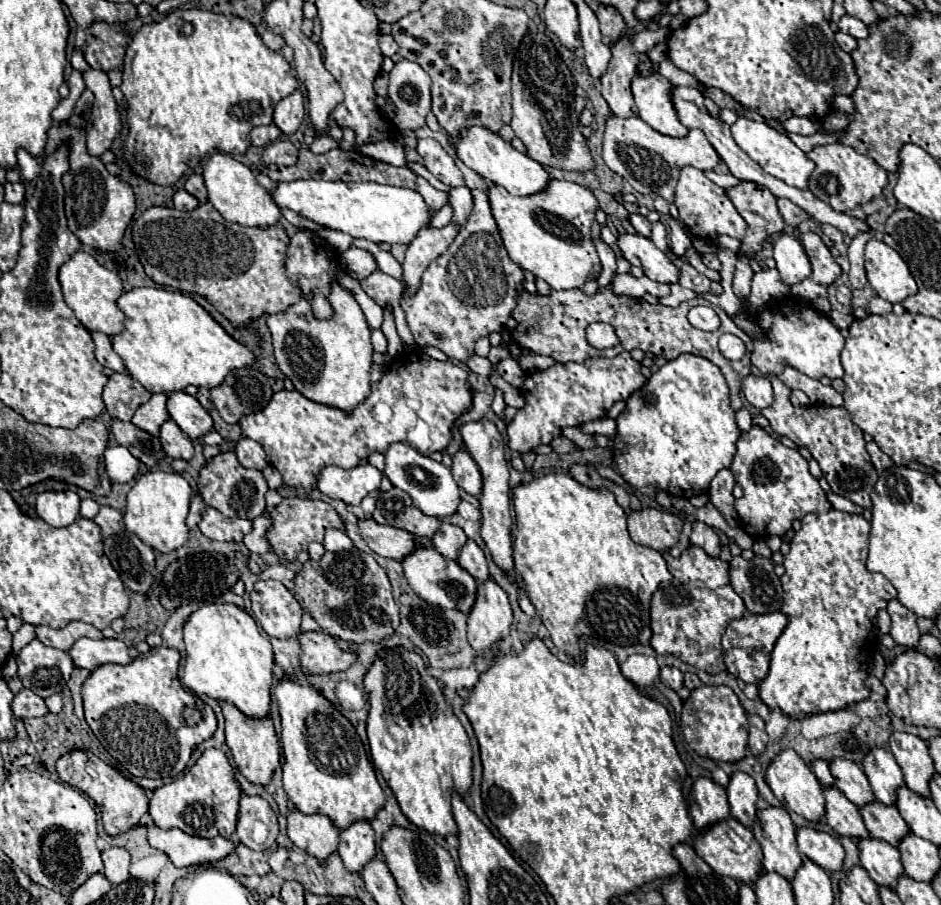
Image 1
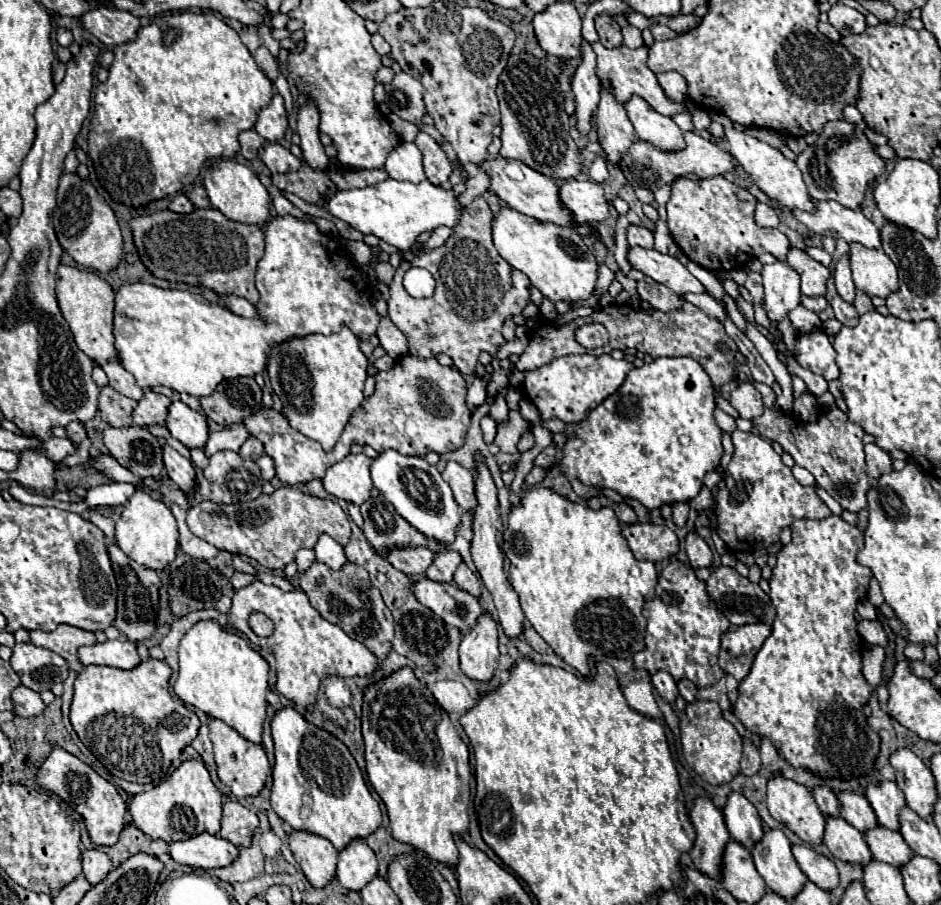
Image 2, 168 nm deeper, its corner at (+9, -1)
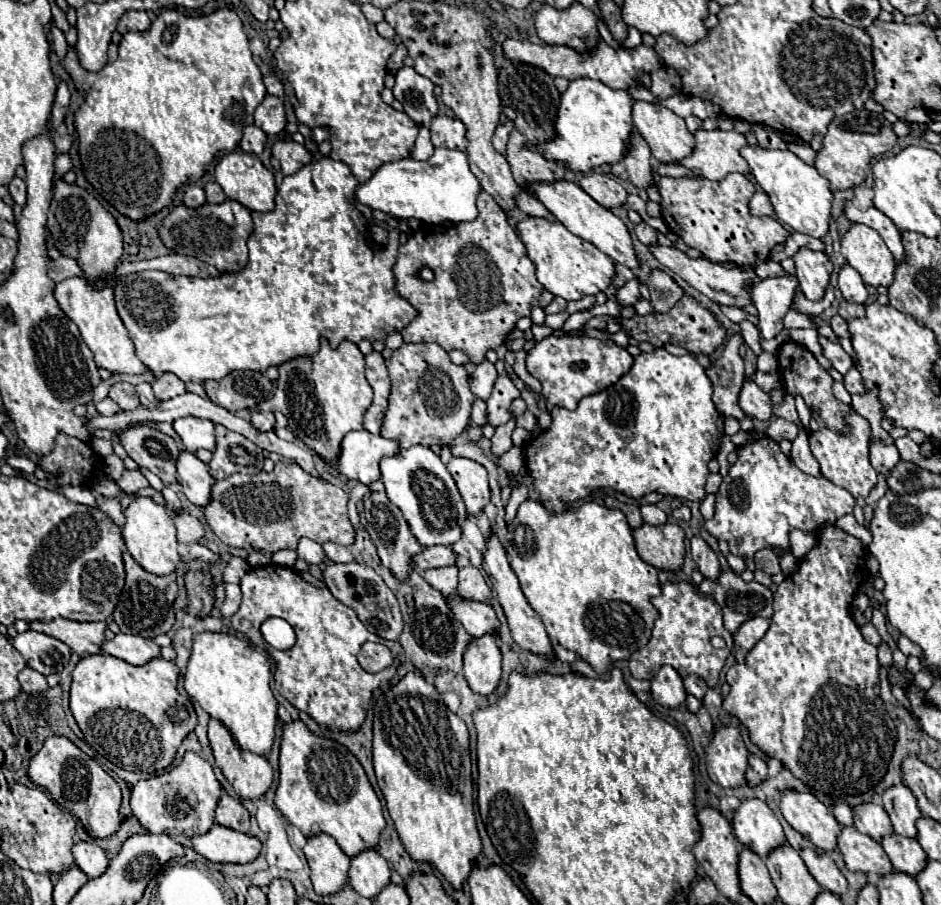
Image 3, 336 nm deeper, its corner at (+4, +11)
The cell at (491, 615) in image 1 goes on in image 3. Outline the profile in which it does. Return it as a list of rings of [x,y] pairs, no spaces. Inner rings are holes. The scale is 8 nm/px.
[[[497,634],[473,638],[463,654],[463,672],[473,692],[491,694],[501,678],[501,652]]]

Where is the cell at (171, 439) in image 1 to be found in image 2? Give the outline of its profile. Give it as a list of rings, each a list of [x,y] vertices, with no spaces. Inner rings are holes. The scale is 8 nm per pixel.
[[[164,446],[164,464],[168,478],[186,494],[194,494],[194,482],[196,482],[196,470],[190,460],[182,458],[178,452],[172,452],[172,448]]]

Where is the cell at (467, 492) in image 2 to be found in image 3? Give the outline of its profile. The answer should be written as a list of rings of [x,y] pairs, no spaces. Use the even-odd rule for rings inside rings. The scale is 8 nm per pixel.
[[[457,456],[451,458],[447,468],[463,496],[467,512],[479,514],[485,508],[485,504],[489,502],[487,470],[469,458],[457,458]]]

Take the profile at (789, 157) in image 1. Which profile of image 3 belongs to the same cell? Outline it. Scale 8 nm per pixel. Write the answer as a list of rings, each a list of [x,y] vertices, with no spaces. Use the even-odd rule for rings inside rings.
[[[759,144],[741,148],[741,156],[749,162],[751,174],[755,176],[757,184],[769,194],[777,220],[781,224],[813,238],[823,238],[827,234],[833,192],[829,190],[829,182],[819,176],[815,166],[805,164],[799,156],[789,150],[771,150],[761,148]]]

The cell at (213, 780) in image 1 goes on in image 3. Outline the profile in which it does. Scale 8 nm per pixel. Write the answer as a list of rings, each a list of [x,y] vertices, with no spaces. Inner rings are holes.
[[[185,752],[179,766],[175,766],[167,774],[139,780],[131,788],[131,810],[141,826],[151,834],[167,834],[173,836],[173,840],[183,842],[185,838],[191,838],[195,834],[205,834],[213,826],[219,796],[221,784],[213,774],[211,764],[195,752]]]

